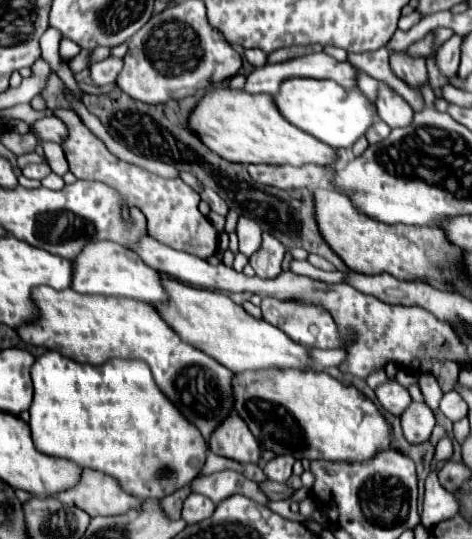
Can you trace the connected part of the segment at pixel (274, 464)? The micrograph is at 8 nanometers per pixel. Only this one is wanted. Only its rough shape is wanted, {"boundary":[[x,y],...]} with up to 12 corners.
{"boundary":[[276,457],[264,465],[270,481],[286,483],[292,457]]}

